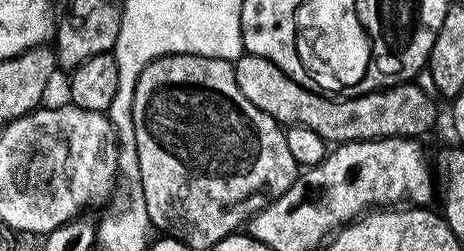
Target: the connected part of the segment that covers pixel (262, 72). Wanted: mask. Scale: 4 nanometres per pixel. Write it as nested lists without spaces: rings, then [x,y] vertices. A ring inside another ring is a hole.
[[[244,54],[234,61],[234,65],[237,86],[241,89],[241,94],[245,94],[245,98],[249,98],[249,102],[253,102],[253,106],[257,106],[257,110],[272,116],[280,126],[296,124],[313,130],[317,134],[321,134],[323,140],[335,146],[348,144],[354,140],[381,140],[384,136],[423,138],[423,135],[435,124],[435,104],[431,101],[432,93],[426,87],[423,89],[419,82],[381,88],[377,92],[370,92],[364,96],[332,98],[293,82],[293,78],[289,78],[289,74],[285,74],[285,70],[281,70],[273,62],[269,62],[269,58]]]

